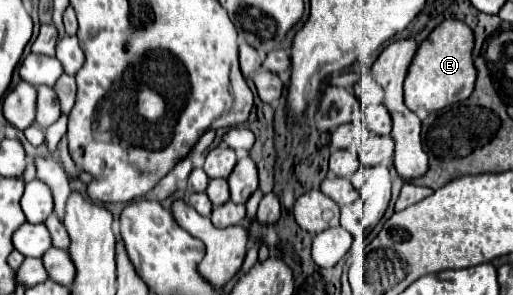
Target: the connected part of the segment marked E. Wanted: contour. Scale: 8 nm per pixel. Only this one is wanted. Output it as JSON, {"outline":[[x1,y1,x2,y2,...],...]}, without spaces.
{"outline":[[447,19,439,23,425,41,419,43,417,53,409,65,403,93,405,105,411,111,425,109,425,111,439,111,447,105,467,99,473,93,477,71,473,67,473,31,457,19]]}

